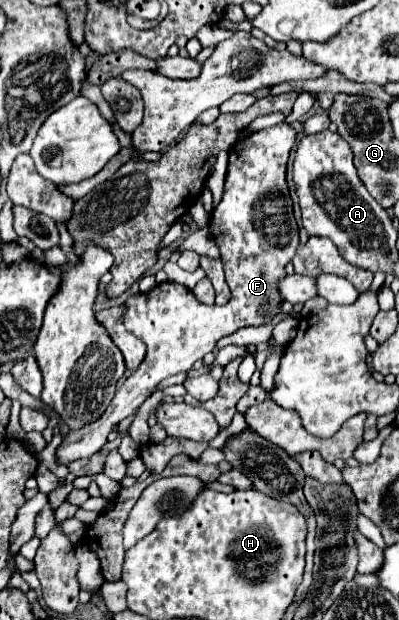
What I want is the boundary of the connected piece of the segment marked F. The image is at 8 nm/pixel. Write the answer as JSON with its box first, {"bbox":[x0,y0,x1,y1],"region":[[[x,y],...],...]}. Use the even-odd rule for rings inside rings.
{"bbox":[58,123,298,463],"region":[[[280,123],[240,139],[230,149],[224,197],[210,219],[210,231],[220,247],[226,281],[232,299],[226,305],[205,305],[191,290],[178,283],[156,285],[150,293],[132,295],[126,301],[124,325],[148,345],[146,359],[118,389],[104,415],[84,429],[70,431],[58,449],[60,463],[92,457],[108,439],[114,425],[134,415],[146,397],[154,393],[158,383],[170,375],[186,373],[192,365],[210,353],[216,343],[242,327],[258,327],[280,313],[282,297],[278,291],[280,277],[286,277],[286,265],[298,247],[298,225],[286,187],[286,163],[296,133],[288,123]]]}

